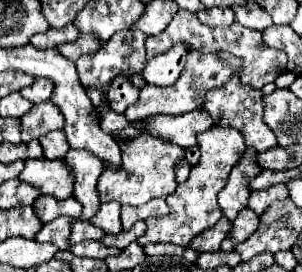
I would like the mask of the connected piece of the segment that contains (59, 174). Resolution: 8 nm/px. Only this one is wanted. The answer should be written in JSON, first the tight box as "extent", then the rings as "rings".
{"extent":[19,160,73,200],"rings":[[[25,160],[25,170],[19,174],[19,180],[35,186],[41,196],[53,196],[57,200],[73,196],[73,180],[67,166],[63,166],[63,160]]]}

